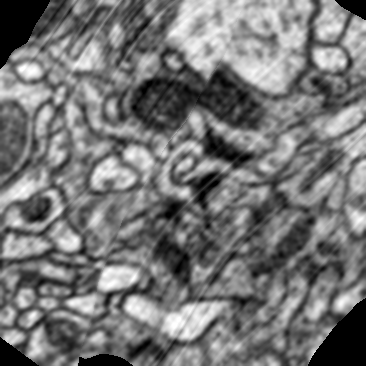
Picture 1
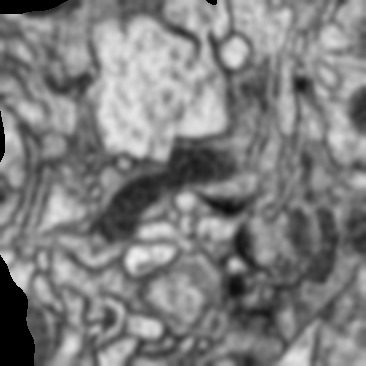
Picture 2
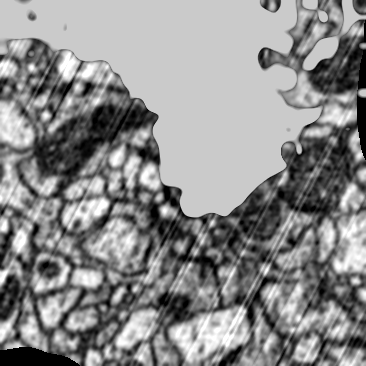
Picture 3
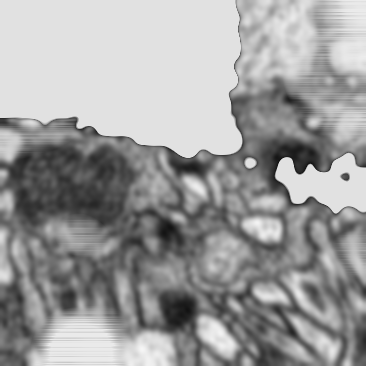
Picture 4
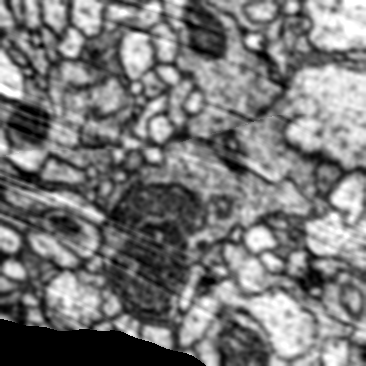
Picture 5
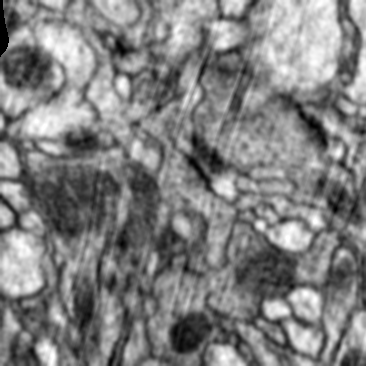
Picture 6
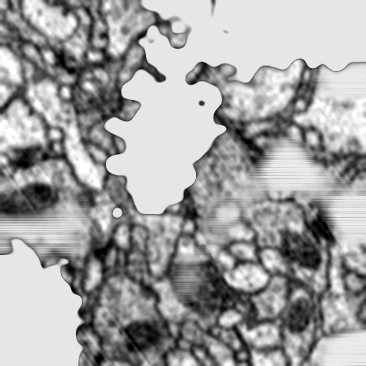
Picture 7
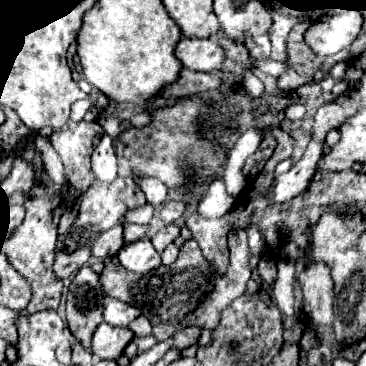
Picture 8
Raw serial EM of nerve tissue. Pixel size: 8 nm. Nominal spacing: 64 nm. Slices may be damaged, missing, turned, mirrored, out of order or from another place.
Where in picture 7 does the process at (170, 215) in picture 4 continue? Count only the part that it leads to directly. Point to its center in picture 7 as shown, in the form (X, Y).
(121, 235)

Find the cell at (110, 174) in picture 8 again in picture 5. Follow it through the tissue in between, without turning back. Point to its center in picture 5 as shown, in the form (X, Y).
(255, 42)

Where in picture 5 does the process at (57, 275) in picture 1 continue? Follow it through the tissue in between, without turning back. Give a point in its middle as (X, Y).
(32, 22)

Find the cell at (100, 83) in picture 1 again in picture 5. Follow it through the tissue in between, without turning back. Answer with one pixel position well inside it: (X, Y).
(237, 85)

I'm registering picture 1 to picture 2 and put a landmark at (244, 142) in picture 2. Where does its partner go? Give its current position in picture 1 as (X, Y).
(281, 112)

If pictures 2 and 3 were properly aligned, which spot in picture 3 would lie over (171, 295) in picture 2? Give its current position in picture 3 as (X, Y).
(107, 247)

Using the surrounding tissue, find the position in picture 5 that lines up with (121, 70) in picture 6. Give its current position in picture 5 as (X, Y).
(286, 270)

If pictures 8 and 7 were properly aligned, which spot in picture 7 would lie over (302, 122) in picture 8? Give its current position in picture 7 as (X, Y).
(86, 115)

